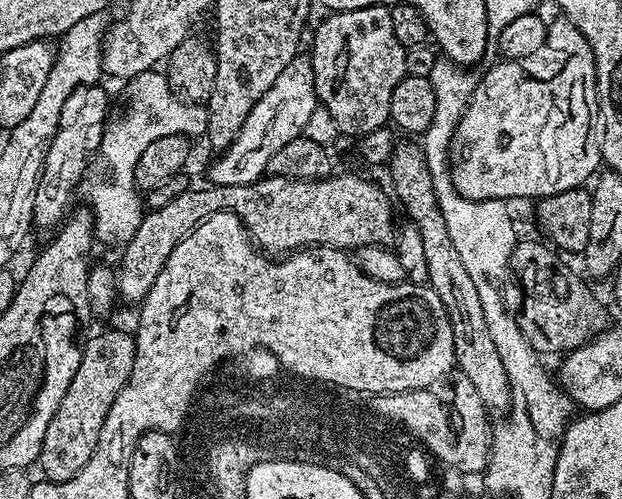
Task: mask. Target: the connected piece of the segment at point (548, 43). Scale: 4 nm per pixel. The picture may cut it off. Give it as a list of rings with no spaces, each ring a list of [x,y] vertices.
[[[567,17],[548,23],[542,49],[530,57],[499,61],[477,78],[468,108],[456,127],[454,140],[454,189],[467,199],[532,199],[562,193],[587,184],[601,166],[600,102],[596,99],[596,61],[586,37]]]

